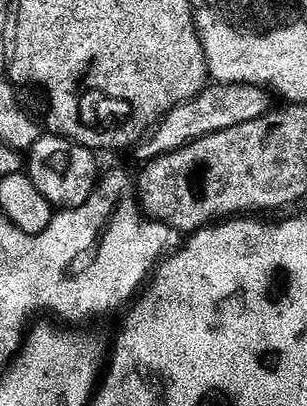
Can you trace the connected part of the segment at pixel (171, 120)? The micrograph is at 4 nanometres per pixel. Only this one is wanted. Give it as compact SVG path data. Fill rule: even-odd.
M210 84L199 95L184 101L162 117L144 136L146 138L140 141L135 155L141 163L148 163L198 141L199 138L214 134L215 131L257 119L270 110L271 104L267 97L268 94L260 86Z

